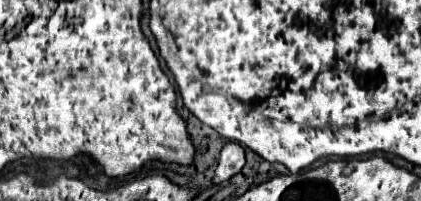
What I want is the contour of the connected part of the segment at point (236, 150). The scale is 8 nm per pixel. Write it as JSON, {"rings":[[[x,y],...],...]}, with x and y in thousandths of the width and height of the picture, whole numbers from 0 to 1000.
{"rings":[[[539,706],[520,766],[515,796],[515,836],[511,836],[511,905],[530,905],[544,896],[549,876],[558,876],[563,856],[572,856],[572,836],[582,826],[582,756],[568,716],[558,706]]]}

